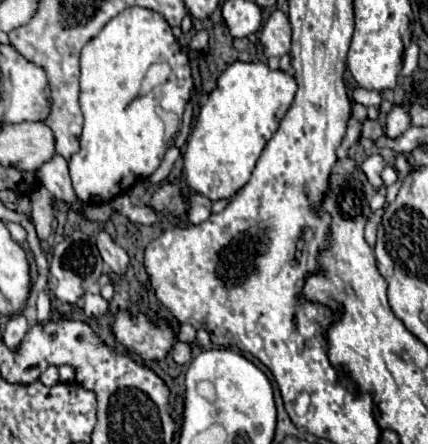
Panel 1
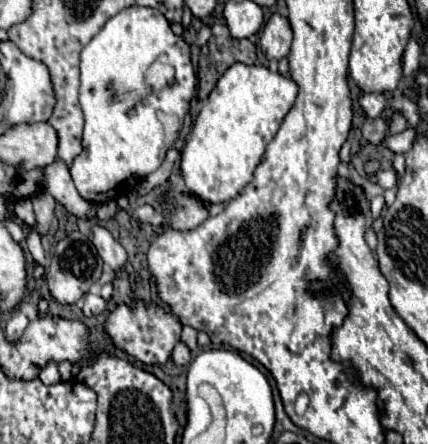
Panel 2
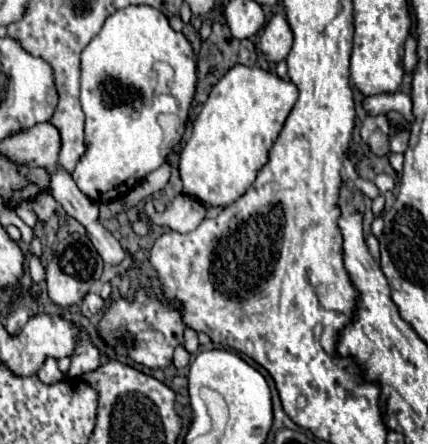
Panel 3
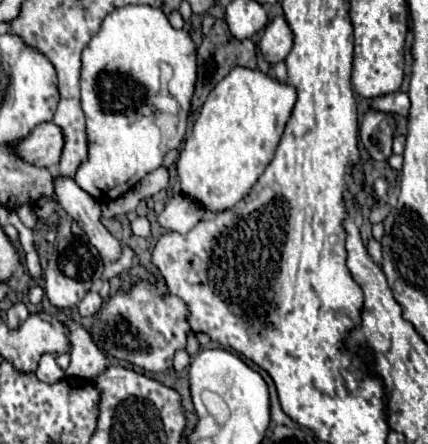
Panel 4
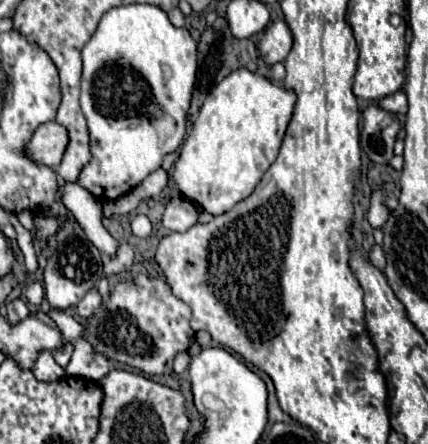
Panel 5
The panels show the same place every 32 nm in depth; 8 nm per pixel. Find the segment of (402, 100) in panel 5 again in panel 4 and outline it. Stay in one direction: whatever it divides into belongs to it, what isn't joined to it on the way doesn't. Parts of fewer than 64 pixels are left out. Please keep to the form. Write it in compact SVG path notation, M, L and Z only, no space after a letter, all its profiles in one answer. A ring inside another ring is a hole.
M394 92L394 94L386 94L380 98L372 100L372 108L380 110L380 112L394 112L394 114L402 114L408 116L410 110L410 100L406 92Z

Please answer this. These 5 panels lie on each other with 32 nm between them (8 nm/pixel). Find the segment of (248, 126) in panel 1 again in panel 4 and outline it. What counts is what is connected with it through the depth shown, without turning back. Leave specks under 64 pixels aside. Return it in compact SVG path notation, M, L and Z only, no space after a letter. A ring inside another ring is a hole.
M234 68L208 94L192 134L184 142L176 162L182 192L210 212L224 212L238 204L272 162L294 104L296 90L292 86L280 84L258 70Z

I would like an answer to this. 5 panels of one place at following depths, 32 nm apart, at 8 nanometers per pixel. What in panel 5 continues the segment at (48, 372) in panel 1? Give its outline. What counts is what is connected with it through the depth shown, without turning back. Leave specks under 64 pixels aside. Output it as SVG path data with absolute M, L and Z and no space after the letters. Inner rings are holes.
M48 350L40 352L40 356L36 358L36 364L32 366L32 374L34 374L38 380L42 380L42 382L60 380L60 378L66 376L64 368L60 368L60 366L54 362L54 358L52 358L52 354L50 354Z

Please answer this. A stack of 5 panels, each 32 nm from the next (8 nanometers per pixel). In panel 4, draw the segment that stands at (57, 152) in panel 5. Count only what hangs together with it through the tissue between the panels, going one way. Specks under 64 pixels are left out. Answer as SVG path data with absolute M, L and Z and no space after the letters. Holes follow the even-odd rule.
M52 122L38 124L32 134L16 146L16 152L34 166L46 166L54 170L64 150L64 132Z

